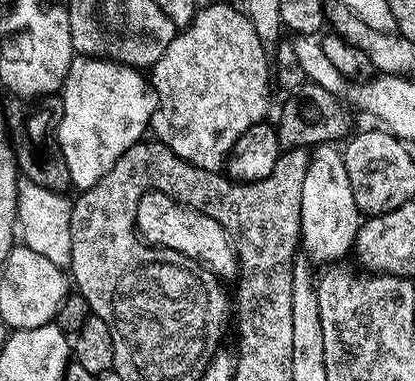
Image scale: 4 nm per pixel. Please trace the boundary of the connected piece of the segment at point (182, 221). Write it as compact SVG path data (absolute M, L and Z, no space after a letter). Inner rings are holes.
M152 190L142 196L136 213L136 232L147 245L157 248L165 246L173 250L173 255L183 256L185 259L197 258L200 262L212 266L211 273L217 279L235 279L238 274L238 259L232 237L218 220L206 216L201 210L193 210L176 198L163 194L161 190Z

